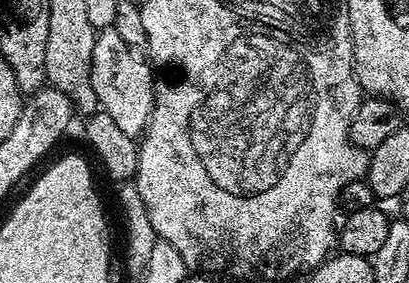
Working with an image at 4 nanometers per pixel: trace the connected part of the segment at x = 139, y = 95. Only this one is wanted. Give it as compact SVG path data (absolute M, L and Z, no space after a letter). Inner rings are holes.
M104 29L97 34L92 58L92 84L99 110L109 114L123 133L135 140L139 140L147 129L152 103L156 99L153 68L142 60L113 29Z

